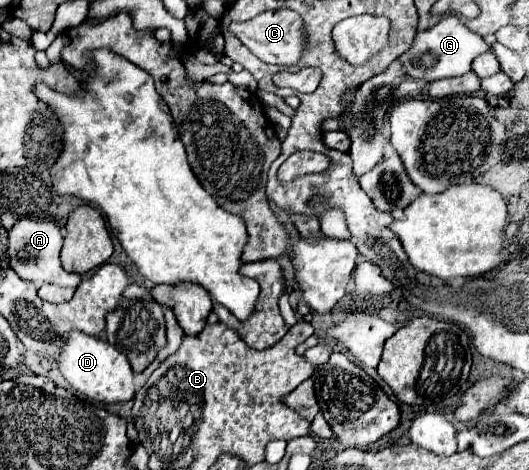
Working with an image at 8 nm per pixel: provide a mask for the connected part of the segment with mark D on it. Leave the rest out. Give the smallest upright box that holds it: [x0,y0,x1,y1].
[59,331,137,405]

